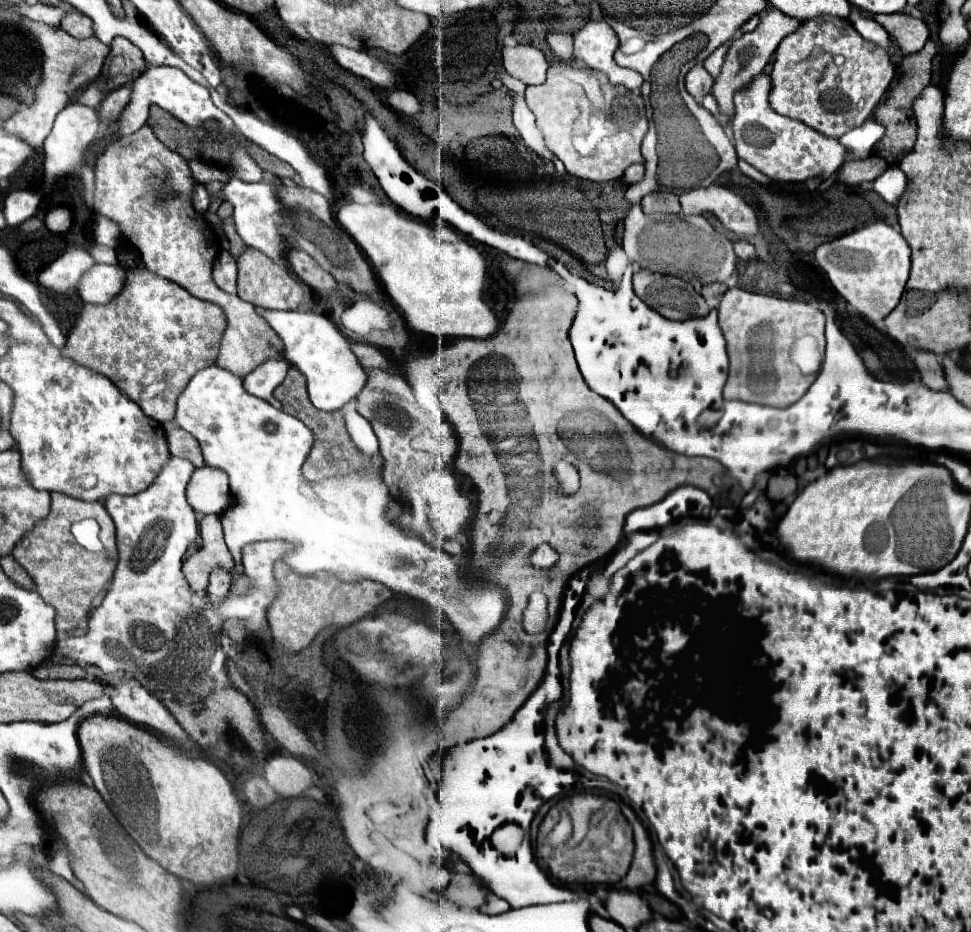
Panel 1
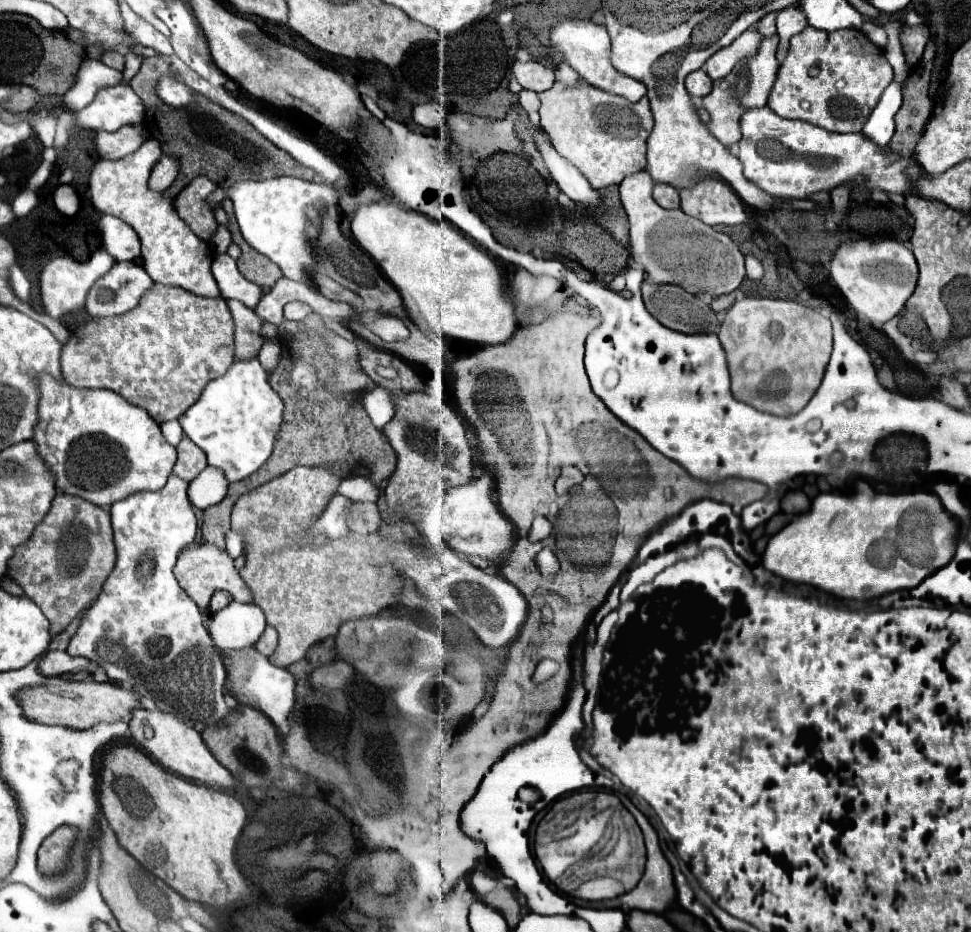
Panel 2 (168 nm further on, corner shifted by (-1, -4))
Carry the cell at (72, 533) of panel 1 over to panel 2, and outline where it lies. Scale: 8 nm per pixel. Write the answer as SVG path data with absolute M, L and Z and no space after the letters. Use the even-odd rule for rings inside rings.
M58 493L52 499L52 507L50 507L48 515L44 517L44 521L36 525L32 537L26 543L16 547L14 557L8 563L6 575L10 579L14 579L18 585L22 585L24 593L38 603L38 607L50 619L52 635L58 635L70 625L72 619L76 619L88 605L92 605L96 601L106 577L114 569L114 563L116 563L116 547L114 547L114 537L112 537L112 527L110 527L110 513L104 511L102 507L96 507L96 505L80 499L80 497ZM74 523L86 523L86 525L78 525L78 527L90 529L90 533L86 537L86 543L90 547L98 545L98 531L102 531L100 533L102 549L96 553L90 553L90 557L86 559L84 567L78 573L68 573L66 567L62 565L60 549L66 543L66 535L72 531Z

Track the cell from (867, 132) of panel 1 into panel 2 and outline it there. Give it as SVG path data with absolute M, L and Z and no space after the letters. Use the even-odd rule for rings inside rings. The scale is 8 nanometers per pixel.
M892 81L884 95L880 97L878 105L874 107L872 115L868 117L862 135L870 139L878 147L886 147L894 135L894 115L902 105L902 81Z

